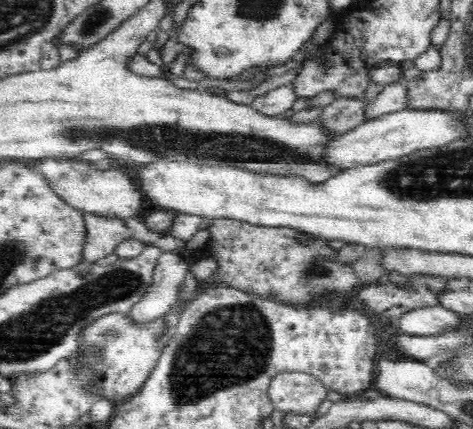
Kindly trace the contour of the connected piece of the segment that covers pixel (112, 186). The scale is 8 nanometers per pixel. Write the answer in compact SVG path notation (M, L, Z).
M44 158L41 160L23 161L32 165L33 169L46 178L50 188L60 196L65 203L80 212L92 213L99 217L127 219L136 216L146 204L142 191L130 177L118 169L100 170L96 164L80 158Z

